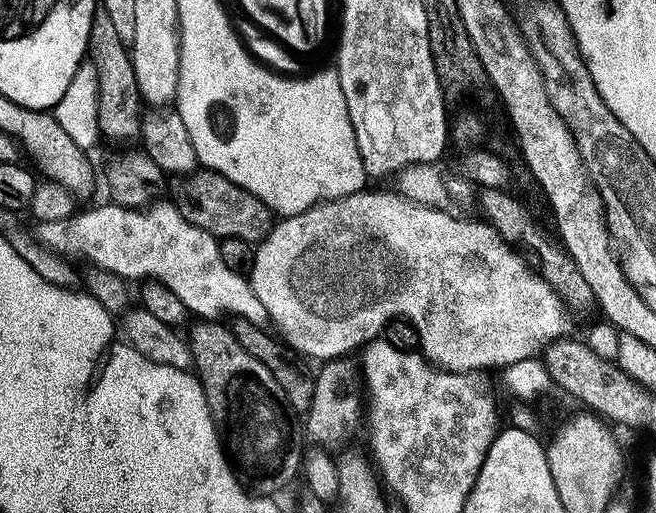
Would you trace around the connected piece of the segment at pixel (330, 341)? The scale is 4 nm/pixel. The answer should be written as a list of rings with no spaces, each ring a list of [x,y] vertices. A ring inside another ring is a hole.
[[[361,190],[343,196],[337,200],[325,200],[313,208],[307,208],[296,216],[285,216],[277,219],[268,236],[255,245],[256,257],[250,275],[250,283],[258,302],[262,302],[264,315],[277,328],[275,331],[282,337],[284,344],[293,353],[301,357],[309,356],[317,362],[337,361],[347,357],[351,348],[361,349],[369,341],[377,339],[380,332],[391,320],[401,316],[409,320],[416,327],[416,336],[420,339],[419,351],[425,360],[435,364],[438,368],[445,368],[448,372],[479,372],[497,368],[503,370],[509,364],[522,362],[524,359],[535,357],[556,340],[565,339],[572,328],[570,309],[553,288],[543,280],[531,266],[529,266],[521,253],[510,247],[486,222],[478,218],[458,218],[443,213],[442,210],[431,209],[430,206],[416,204],[409,197],[397,190],[391,192],[368,192]]]

